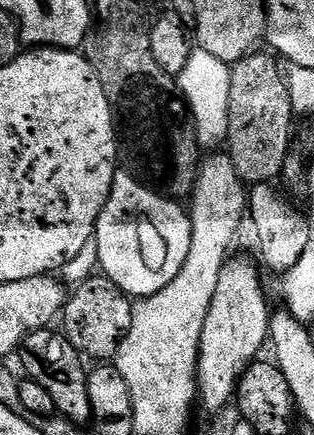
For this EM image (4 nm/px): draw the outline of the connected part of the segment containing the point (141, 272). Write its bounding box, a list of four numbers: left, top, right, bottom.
[95,171,193,298]

